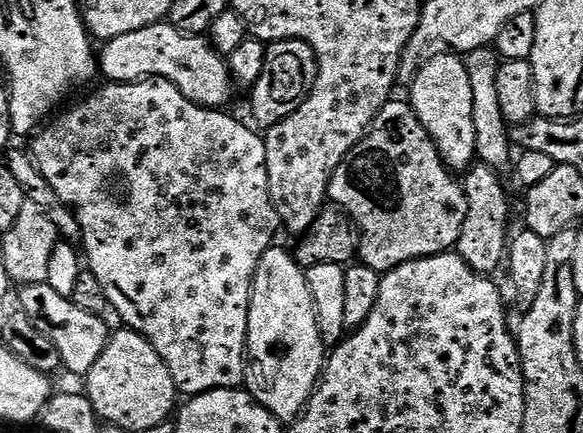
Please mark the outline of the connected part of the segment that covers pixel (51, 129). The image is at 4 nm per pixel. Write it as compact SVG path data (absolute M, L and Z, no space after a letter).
M152 78L138 80L132 84L107 82L102 86L104 88L97 89L92 96L85 97L80 104L73 105L68 112L60 111L30 141L32 142L29 145L31 157L41 170L41 174L45 174L45 182L49 182L53 190L57 190L57 198L61 198L61 202L67 204L82 226L81 248L85 253L86 267L97 278L97 282L101 282L102 288L105 289L105 298L109 298L114 315L119 315L127 323L124 325L130 331L141 334L151 343L153 350L161 354L165 366L169 366L173 374L176 393L183 395L184 392L184 397L190 398L218 388L239 388L244 383L248 362L247 331L253 278L257 274L261 254L265 254L265 250L273 247L276 243L275 235L281 232L277 210L269 194L266 139L260 133L258 136L254 132L256 131L254 127L246 128L241 121L226 116L228 114L226 111L202 108L200 104L194 104L168 80Z

